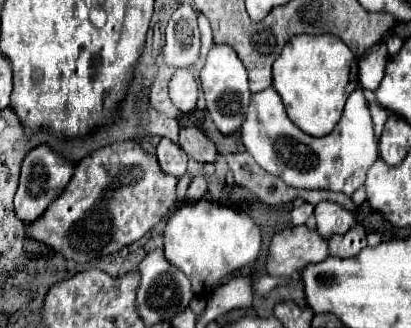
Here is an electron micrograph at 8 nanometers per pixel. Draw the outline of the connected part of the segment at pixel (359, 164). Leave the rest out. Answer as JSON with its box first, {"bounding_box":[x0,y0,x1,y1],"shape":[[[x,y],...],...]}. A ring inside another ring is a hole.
{"bounding_box":[241,87,377,195],"shape":[[[273,87],[251,97],[247,119],[241,127],[241,139],[253,159],[267,171],[281,177],[291,187],[329,189],[353,195],[363,183],[365,173],[377,161],[377,137],[361,89],[355,89],[347,103],[339,125],[325,137],[311,137],[295,127]]]}

